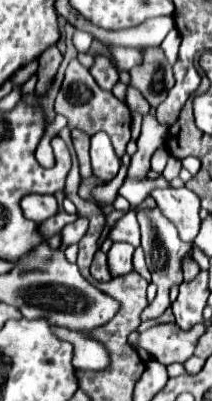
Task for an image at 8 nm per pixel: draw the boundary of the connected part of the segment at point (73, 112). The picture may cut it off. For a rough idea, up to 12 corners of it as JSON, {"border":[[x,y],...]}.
{"border":[[72,59],[54,105],[70,129],[106,131],[122,157],[132,115]]}

